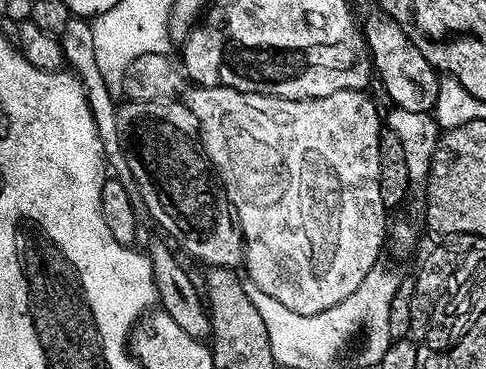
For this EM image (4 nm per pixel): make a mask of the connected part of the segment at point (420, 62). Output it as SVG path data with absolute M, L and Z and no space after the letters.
M378 17L369 19L367 26L365 22L365 37L378 81L379 78L383 81L383 90L391 97L390 105L405 112L431 114L435 106L441 102L440 75L435 67L429 64L429 60L421 56L421 52L407 38L406 32L395 23L394 18Z

